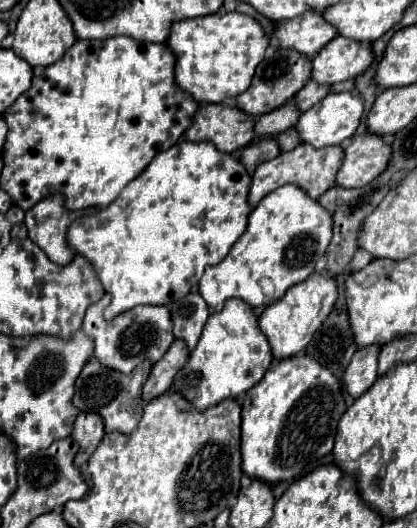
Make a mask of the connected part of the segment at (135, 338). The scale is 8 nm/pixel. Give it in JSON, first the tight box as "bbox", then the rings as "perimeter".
{"bbox":[82,294,174,374],"perimeter":[[[104,294],[104,298],[100,298],[96,304],[88,306],[88,312],[84,316],[82,330],[88,336],[92,336],[92,340],[94,340],[94,358],[98,358],[100,364],[104,364],[106,368],[112,368],[112,370],[124,372],[124,374],[130,374],[144,360],[150,360],[152,364],[156,364],[164,356],[168,346],[174,342],[168,308],[164,308],[164,306],[136,306],[128,312],[118,314],[114,320],[108,322],[102,316],[108,302],[110,302],[110,296]]]}

